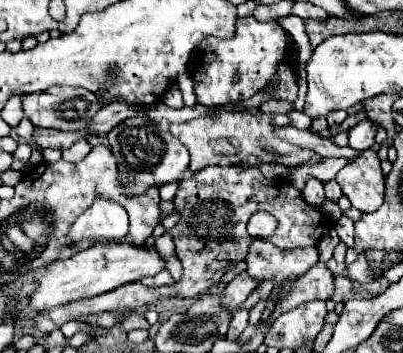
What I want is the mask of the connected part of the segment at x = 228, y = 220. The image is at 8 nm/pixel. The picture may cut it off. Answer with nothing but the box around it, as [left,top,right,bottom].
[35,166,329,332]

